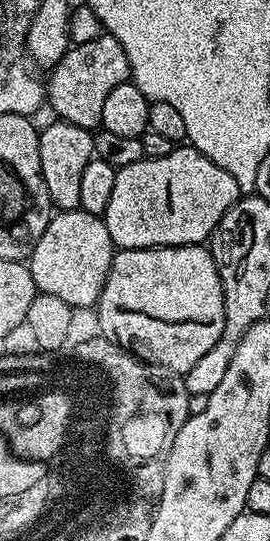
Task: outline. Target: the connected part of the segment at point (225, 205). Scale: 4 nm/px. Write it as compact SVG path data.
M177 146L173 150L173 154L165 154L165 158L144 158L133 162L133 166L125 166L117 171L117 182L113 182L113 195L109 198L109 206L105 213L107 229L111 235L111 242L116 249L121 248L172 248L174 244L203 244L210 241L211 233L215 227L221 222L221 218L225 218L225 214L235 205L241 198L241 193L237 182L233 182L233 174L229 174L229 170L221 170L221 166L217 166L217 162L213 162L209 158L205 158L205 154L201 154L197 149L190 146Z

